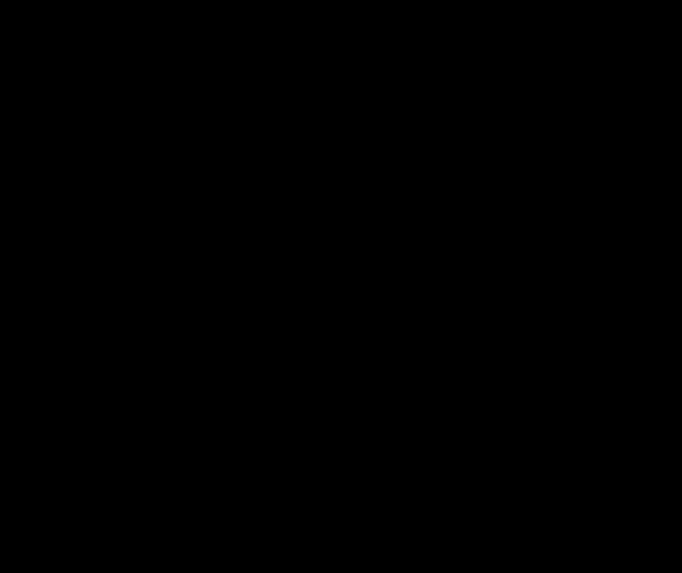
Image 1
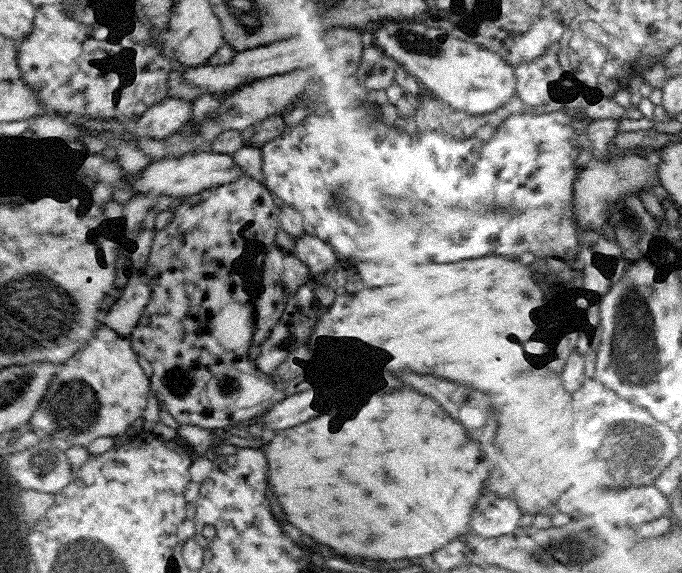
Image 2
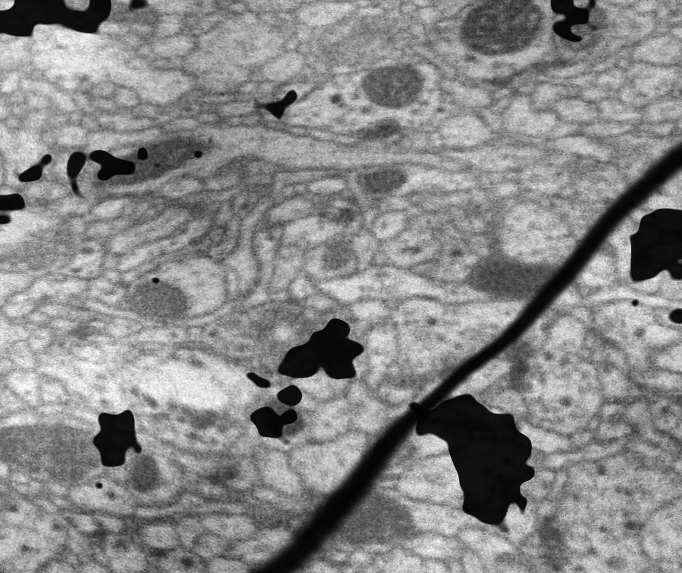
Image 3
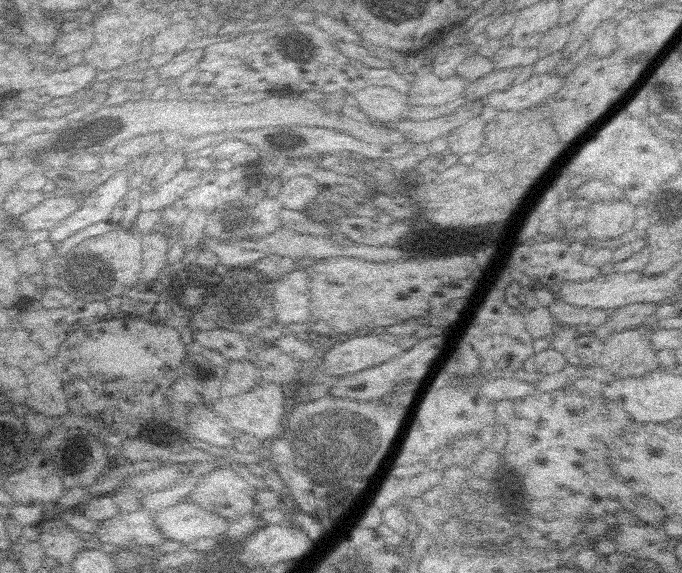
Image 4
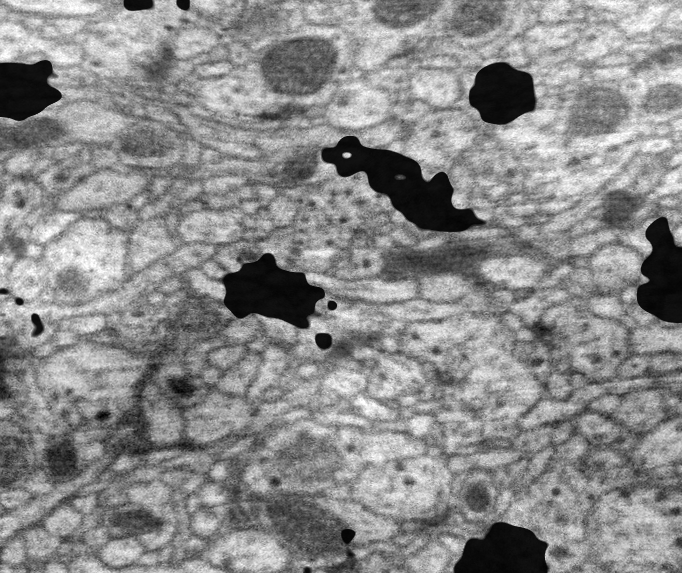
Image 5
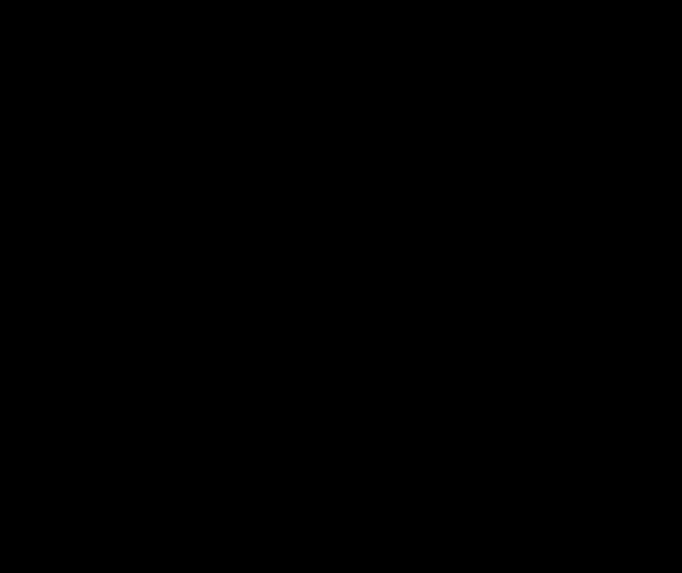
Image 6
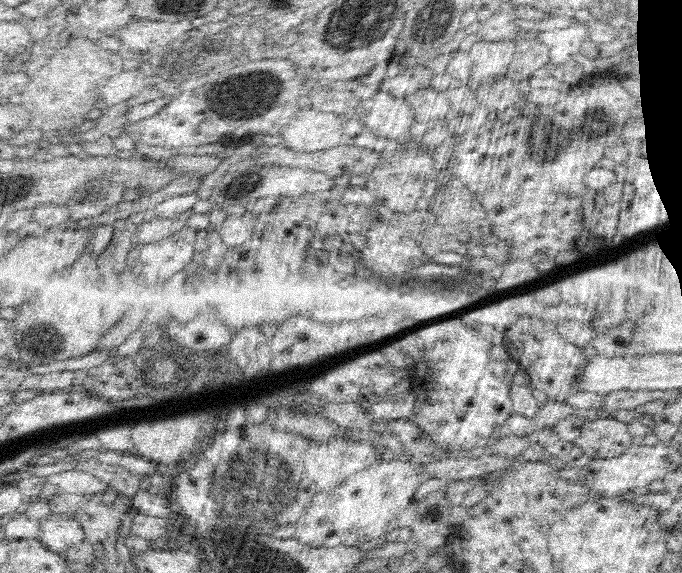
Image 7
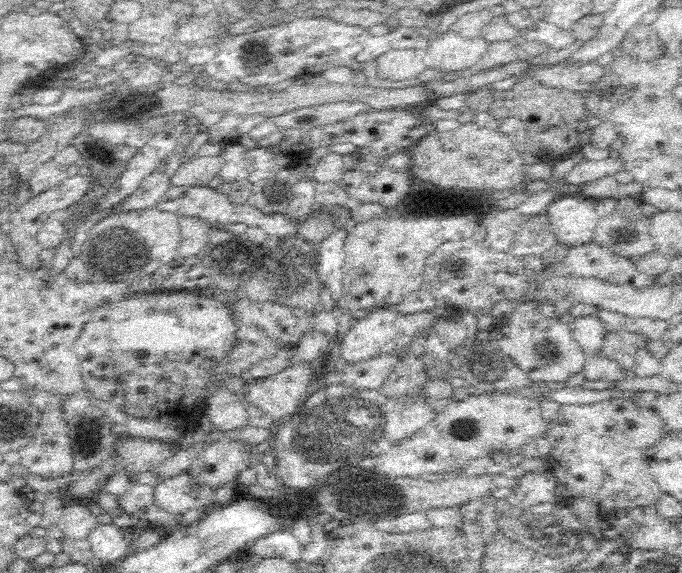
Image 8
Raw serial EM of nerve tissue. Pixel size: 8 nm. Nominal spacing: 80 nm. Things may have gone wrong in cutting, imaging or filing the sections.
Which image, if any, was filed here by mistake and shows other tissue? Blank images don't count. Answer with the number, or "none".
2

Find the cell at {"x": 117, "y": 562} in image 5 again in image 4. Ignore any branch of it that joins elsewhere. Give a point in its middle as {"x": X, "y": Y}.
{"x": 193, "y": 522}

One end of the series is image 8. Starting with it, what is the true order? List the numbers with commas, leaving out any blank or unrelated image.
8, 4, 3, 7, 5

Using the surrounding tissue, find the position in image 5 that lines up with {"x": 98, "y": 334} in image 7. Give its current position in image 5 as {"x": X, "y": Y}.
{"x": 127, "y": 278}

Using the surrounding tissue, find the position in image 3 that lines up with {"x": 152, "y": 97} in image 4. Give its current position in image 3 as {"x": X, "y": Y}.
{"x": 256, "y": 121}

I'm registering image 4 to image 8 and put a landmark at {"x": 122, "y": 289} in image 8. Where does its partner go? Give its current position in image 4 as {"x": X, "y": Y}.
{"x": 96, "y": 310}

